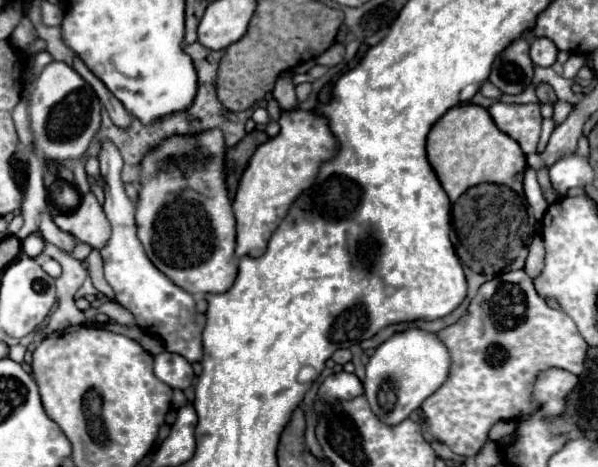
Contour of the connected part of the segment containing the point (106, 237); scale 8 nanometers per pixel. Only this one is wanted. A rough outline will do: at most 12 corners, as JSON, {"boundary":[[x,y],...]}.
{"boundary":[[92,193],[54,223],[94,249],[110,241],[110,223]]}

